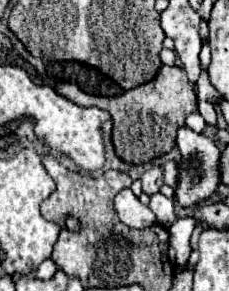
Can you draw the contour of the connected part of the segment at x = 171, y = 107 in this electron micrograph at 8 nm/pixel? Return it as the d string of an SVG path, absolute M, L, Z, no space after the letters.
M166 67L158 71L158 75L140 87L134 87L118 97L96 97L80 91L72 83L62 83L56 87L58 95L70 99L76 105L82 107L98 107L106 109L112 115L112 143L116 149L116 155L124 163L132 165L144 165L154 161L156 157L172 151L176 141L176 131L184 125L184 119L188 113L198 109L196 93L186 77L186 73L180 67Z

